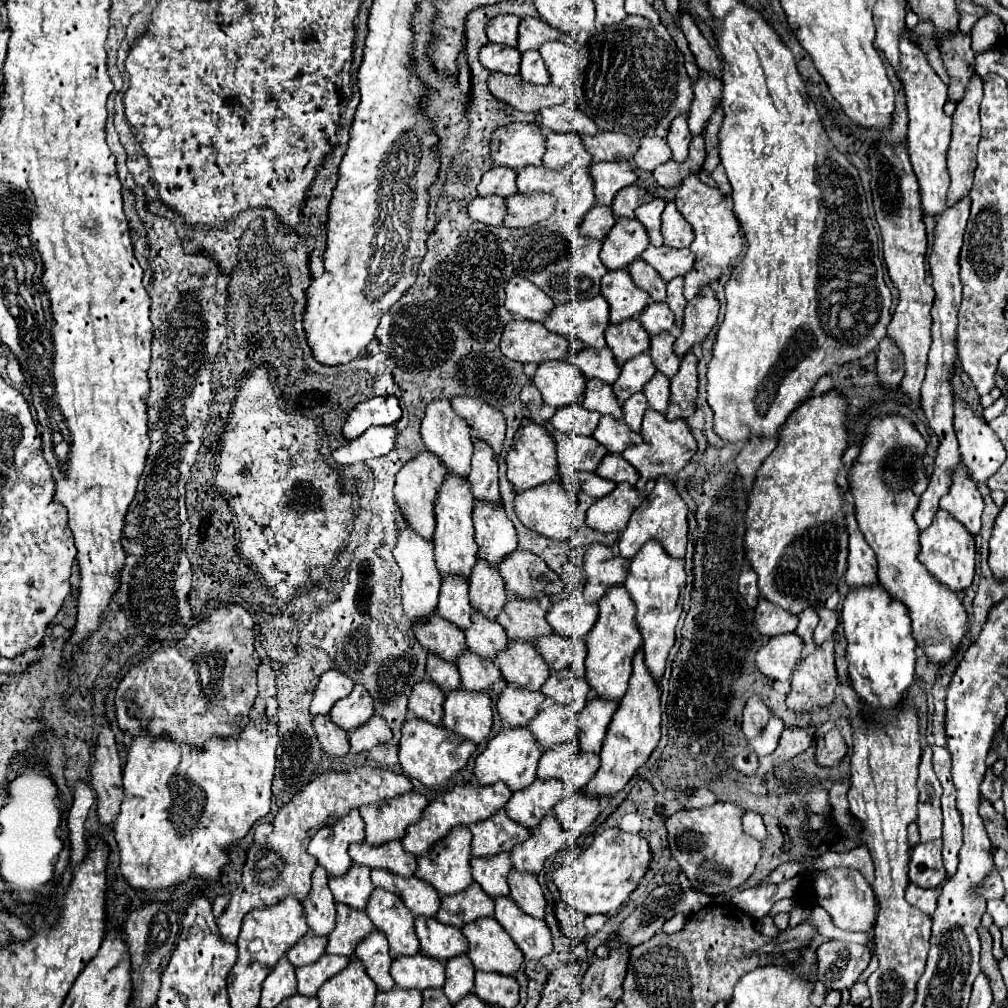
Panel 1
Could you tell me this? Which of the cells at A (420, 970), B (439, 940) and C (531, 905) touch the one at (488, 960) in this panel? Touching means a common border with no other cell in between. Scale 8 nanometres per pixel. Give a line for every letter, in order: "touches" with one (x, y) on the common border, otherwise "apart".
A: apart
B: touches (466, 940)
C: apart

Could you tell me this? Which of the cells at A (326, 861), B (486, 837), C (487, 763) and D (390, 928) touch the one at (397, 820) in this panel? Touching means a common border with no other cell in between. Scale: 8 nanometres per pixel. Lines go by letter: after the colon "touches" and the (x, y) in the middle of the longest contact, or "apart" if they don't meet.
A: touches (363, 822)
B: apart
C: apart
D: apart

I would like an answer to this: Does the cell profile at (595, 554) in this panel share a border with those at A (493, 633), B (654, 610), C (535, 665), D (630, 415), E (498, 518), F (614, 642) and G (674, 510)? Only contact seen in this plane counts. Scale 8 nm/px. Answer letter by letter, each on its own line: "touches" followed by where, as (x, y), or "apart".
A: apart
B: touches (628, 569)
C: apart
D: apart
E: apart
F: touches (606, 591)
G: touches (620, 554)

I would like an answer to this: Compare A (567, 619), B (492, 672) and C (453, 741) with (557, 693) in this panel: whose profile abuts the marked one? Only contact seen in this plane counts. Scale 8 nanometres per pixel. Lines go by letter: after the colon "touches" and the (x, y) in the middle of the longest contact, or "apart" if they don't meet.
A: apart
B: apart
C: apart

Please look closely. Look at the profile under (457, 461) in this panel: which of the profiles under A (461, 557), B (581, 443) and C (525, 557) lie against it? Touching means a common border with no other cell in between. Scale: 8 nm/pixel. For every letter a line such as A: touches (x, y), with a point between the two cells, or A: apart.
A: touches (456, 474)
B: apart
C: apart

